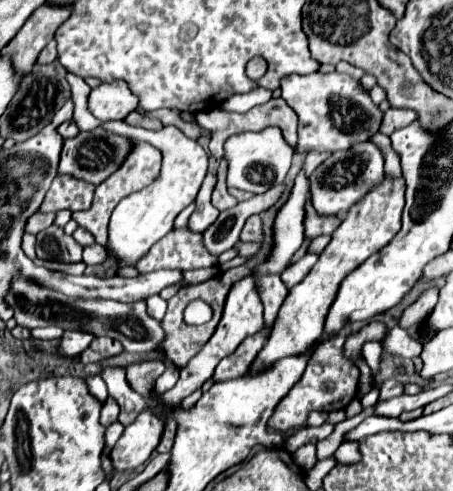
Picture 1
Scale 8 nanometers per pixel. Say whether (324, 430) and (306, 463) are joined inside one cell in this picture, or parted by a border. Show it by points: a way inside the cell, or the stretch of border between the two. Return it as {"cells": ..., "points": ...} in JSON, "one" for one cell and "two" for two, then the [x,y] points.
{"cells":"two","points":[[292,454],[294,454],[300,447],[306,444],[316,444]]}

